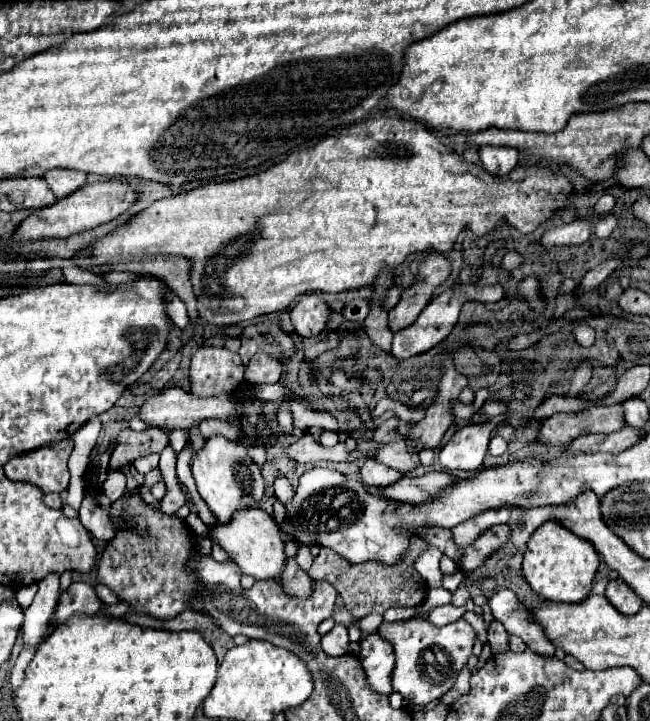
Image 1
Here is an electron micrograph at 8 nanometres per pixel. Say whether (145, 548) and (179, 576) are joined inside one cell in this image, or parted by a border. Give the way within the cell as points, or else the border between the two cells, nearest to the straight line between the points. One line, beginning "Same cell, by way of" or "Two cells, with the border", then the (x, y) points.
Same cell, by way of (153, 551), (169, 564)

